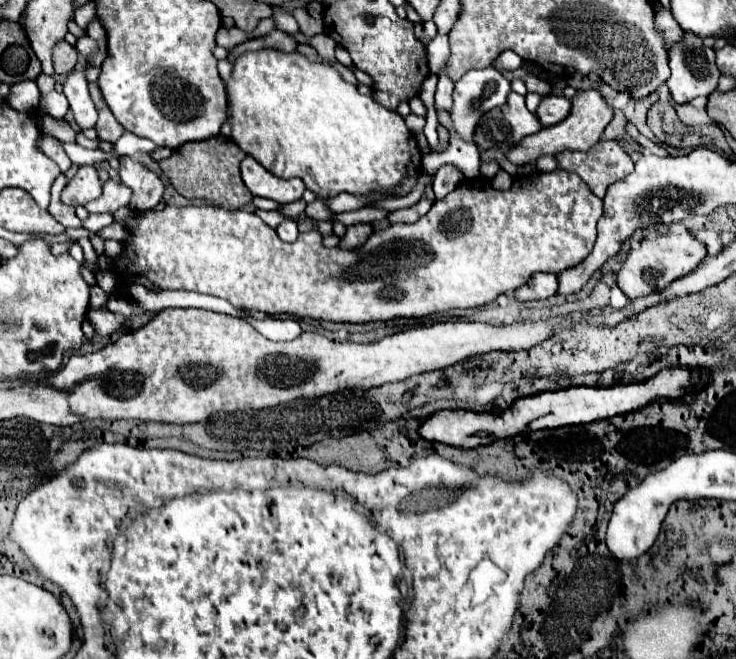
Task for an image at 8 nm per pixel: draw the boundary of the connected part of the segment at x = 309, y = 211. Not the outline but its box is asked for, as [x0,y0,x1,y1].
[305,198,333,220]

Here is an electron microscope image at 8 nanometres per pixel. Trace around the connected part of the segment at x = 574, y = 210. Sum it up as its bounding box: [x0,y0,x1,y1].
[115,170,603,322]

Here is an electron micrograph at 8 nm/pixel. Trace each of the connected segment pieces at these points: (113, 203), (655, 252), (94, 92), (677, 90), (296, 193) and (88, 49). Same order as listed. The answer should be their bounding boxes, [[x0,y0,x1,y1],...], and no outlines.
[[85,180,131,214],[617,232,705,300],[89,84,123,142],[667,32,719,104],[241,156,305,204],[75,36,97,58]]

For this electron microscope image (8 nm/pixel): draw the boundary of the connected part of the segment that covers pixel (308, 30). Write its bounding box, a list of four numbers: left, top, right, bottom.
[293,8,323,38]

